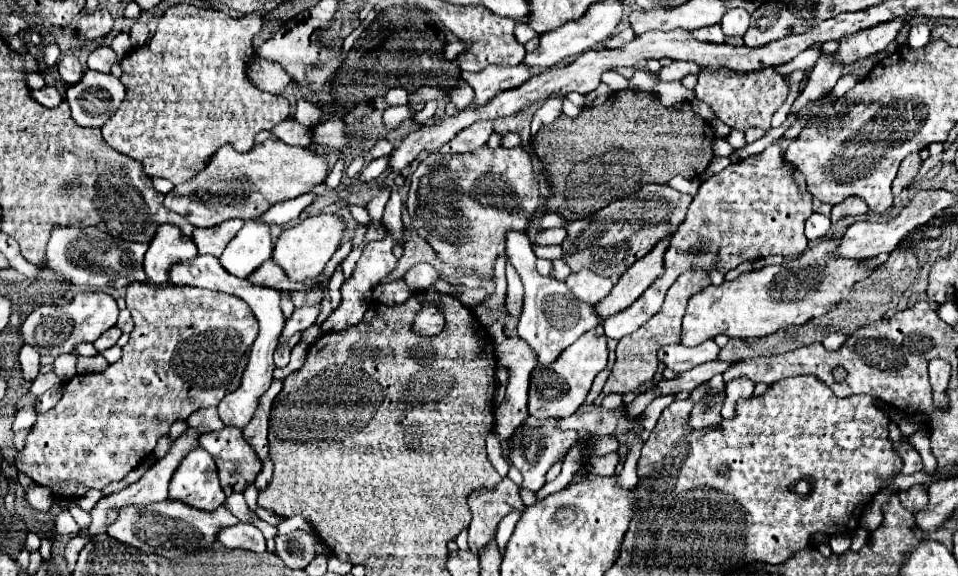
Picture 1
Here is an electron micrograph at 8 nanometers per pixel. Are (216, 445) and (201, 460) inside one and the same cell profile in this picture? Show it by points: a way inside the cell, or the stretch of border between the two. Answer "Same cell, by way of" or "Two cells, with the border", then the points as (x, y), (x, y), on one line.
Two cells, with the border (198, 446), (208, 451), (215, 460), (220, 484), (226, 496)

